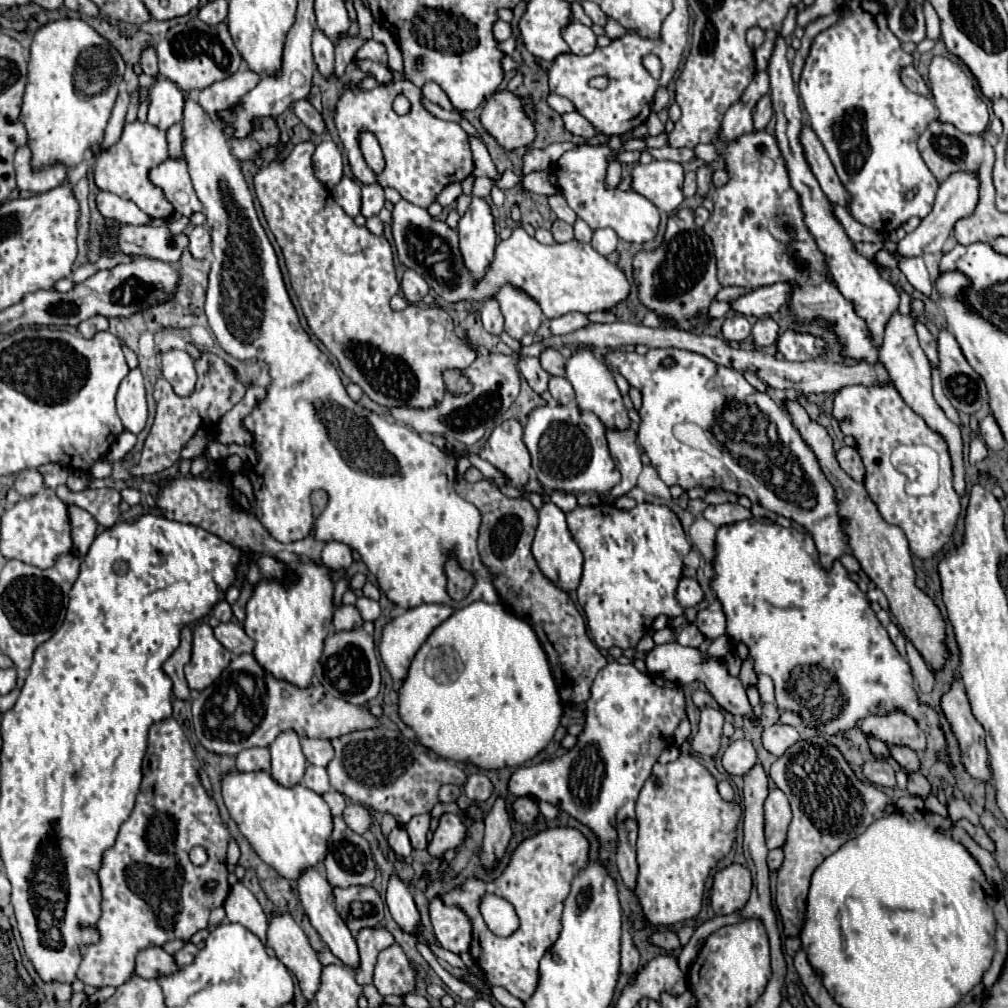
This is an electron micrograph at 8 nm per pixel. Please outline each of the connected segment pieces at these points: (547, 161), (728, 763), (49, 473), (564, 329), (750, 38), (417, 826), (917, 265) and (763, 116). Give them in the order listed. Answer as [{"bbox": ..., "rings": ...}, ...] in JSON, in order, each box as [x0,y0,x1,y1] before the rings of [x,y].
[{"bbox":[522,142,577,175],"rings":[[[557,142],[557,144],[551,144],[547,148],[529,148],[523,156],[522,172],[524,175],[529,172],[537,172],[537,170],[547,170],[553,162],[557,162],[557,158],[565,152],[565,150],[571,150],[575,148],[577,144],[573,142]]]},{"bbox":[723,738,757,776],"rings":[[[747,738],[731,742],[723,754],[723,768],[729,774],[743,776],[745,770],[749,770],[749,766],[753,766],[753,762],[757,762],[757,752]]]},{"bbox":[37,464,69,488],"rings":[[[43,464],[43,466],[37,466],[37,472],[43,476],[43,482],[49,488],[57,488],[59,484],[65,484],[67,482],[67,474],[69,474],[59,464]]]},{"bbox":[549,312,589,336],"rings":[[[569,312],[565,316],[559,316],[559,318],[551,320],[549,328],[551,328],[551,334],[561,336],[561,334],[569,334],[573,330],[579,330],[579,328],[583,328],[587,324],[589,324],[589,320],[587,320],[585,314],[581,314],[581,312]]]},{"bbox":[747,28,765,50],"rings":[[[751,28],[749,32],[747,32],[747,44],[755,50],[755,48],[759,48],[761,44],[763,44],[763,40],[765,40],[765,32],[761,30],[761,28]]]},{"bbox":[403,814,429,850],"rings":[[[423,814],[423,816],[413,816],[403,828],[407,830],[409,834],[409,840],[411,840],[411,846],[415,850],[425,850],[427,848],[427,832],[429,832],[429,816]]]},{"bbox":[899,258,933,296],"rings":[[[901,258],[899,270],[907,276],[907,280],[915,290],[923,292],[925,296],[933,296],[933,282],[925,268],[923,258]]]},{"bbox":[753,94,773,130],"rings":[[[765,94],[765,98],[761,98],[761,100],[757,102],[755,110],[753,110],[755,130],[763,130],[763,128],[769,124],[771,114],[773,114],[773,110],[771,110],[771,96],[769,96],[769,94]]]}]

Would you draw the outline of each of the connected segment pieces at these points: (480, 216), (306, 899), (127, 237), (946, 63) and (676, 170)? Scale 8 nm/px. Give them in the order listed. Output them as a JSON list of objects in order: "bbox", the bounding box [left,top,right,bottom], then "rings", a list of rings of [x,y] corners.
[{"bbox":[457,198,497,278],"rings":[[[473,198],[471,206],[459,220],[457,232],[465,266],[473,270],[475,278],[481,278],[481,274],[485,274],[485,266],[493,260],[493,250],[497,244],[495,220],[485,198]]]},{"bbox":[297,868,359,970],"rings":[[[309,868],[309,870],[305,870],[301,874],[301,878],[297,880],[297,884],[299,884],[299,898],[301,898],[301,904],[305,908],[305,914],[307,914],[309,922],[311,922],[311,926],[319,932],[321,940],[343,962],[343,966],[347,966],[349,970],[359,968],[359,950],[357,950],[355,938],[349,932],[349,928],[345,926],[345,922],[341,922],[341,918],[339,918],[339,914],[335,910],[335,898],[333,898],[331,886],[325,880],[323,872],[319,868]]]},{"bbox":[119,226,187,264],"rings":[[[119,226],[119,242],[125,254],[159,258],[175,264],[187,250],[187,236],[171,234],[169,226]]]},{"bbox":[929,56,989,134],"rings":[[[935,56],[929,64],[929,88],[933,94],[933,102],[939,110],[939,122],[953,124],[955,128],[959,128],[965,134],[983,134],[983,130],[989,124],[987,106],[979,98],[971,76],[959,64],[955,64],[947,58]]]},{"bbox":[633,162,683,212],"rings":[[[679,162],[635,164],[633,168],[633,190],[651,200],[663,212],[675,212],[683,202],[683,166]]]}]

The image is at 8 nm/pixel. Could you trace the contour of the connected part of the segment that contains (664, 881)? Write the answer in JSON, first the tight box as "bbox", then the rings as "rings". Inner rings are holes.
{"bbox":[634,754,743,926],"rings":[[[692,754],[680,755],[675,762],[655,764],[653,776],[645,780],[639,798],[635,802],[635,816],[638,822],[636,860],[639,866],[634,895],[637,896],[648,926],[673,926],[673,924],[691,920],[701,910],[703,884],[715,864],[725,858],[737,838],[737,824],[743,811],[737,802],[727,802],[717,792],[717,780],[703,766],[700,759]],[[661,780],[661,786],[655,784]]]}

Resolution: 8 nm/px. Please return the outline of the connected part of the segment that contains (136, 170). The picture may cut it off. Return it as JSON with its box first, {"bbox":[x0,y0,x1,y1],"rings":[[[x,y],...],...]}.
{"bbox":[95,120,173,220],"rings":[[[139,120],[133,124],[125,124],[121,140],[113,148],[97,154],[95,184],[101,190],[109,190],[121,198],[133,200],[151,218],[167,220],[173,214],[173,204],[165,198],[163,190],[149,180],[149,170],[153,170],[165,160],[167,160],[167,138],[161,128],[149,126],[149,122],[141,124]]]}

